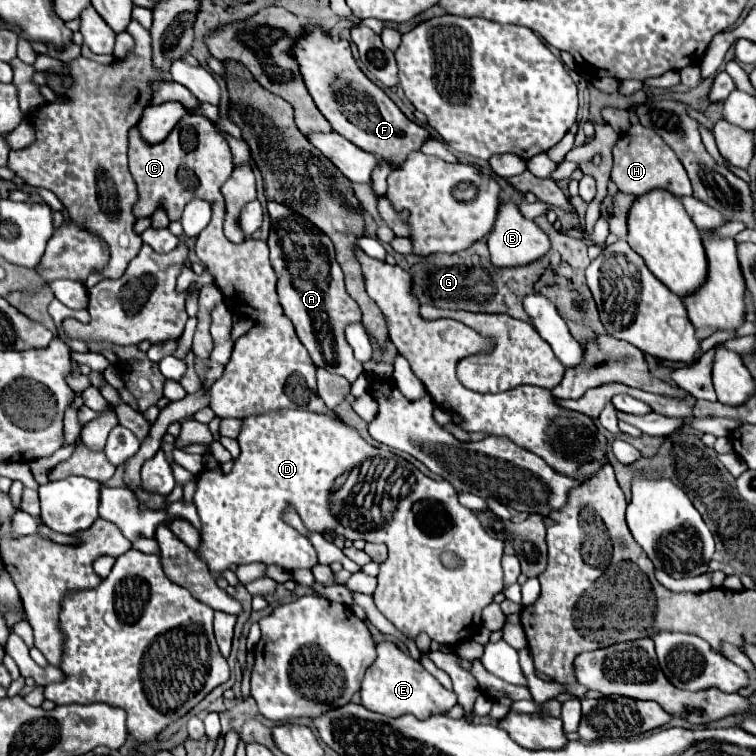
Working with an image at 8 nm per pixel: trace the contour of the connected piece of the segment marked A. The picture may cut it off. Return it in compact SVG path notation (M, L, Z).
M268 203L268 213L272 219L268 237L270 263L278 275L278 295L284 313L294 323L296 335L308 349L316 367L324 367L354 383L364 369L362 363L356 361L344 331L350 323L360 321L362 311L344 289L344 275L336 263L332 241L306 217L280 203Z

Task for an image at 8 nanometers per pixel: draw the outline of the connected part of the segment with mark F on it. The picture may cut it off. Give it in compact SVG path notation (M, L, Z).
M308 27L308 35L298 39L292 47L292 55L298 59L304 83L320 113L330 121L336 133L356 147L400 167L410 151L418 151L430 139L426 129L412 123L396 103L358 69L348 41L334 41L324 35L320 27Z

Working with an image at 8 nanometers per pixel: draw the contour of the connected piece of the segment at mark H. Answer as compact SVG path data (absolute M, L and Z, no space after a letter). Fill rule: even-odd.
M634 123L628 133L620 135L612 153L614 153L612 181L618 185L620 191L646 195L654 189L664 189L676 197L682 197L684 193L692 195L692 185L680 159L674 155L670 147L666 147L666 143L652 129L646 129L640 123Z

